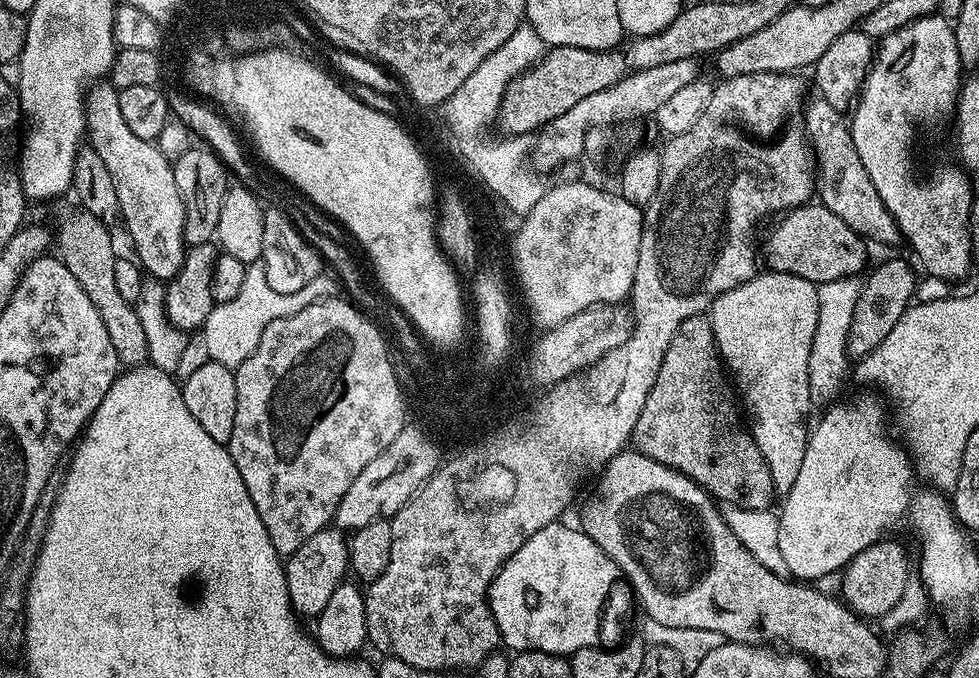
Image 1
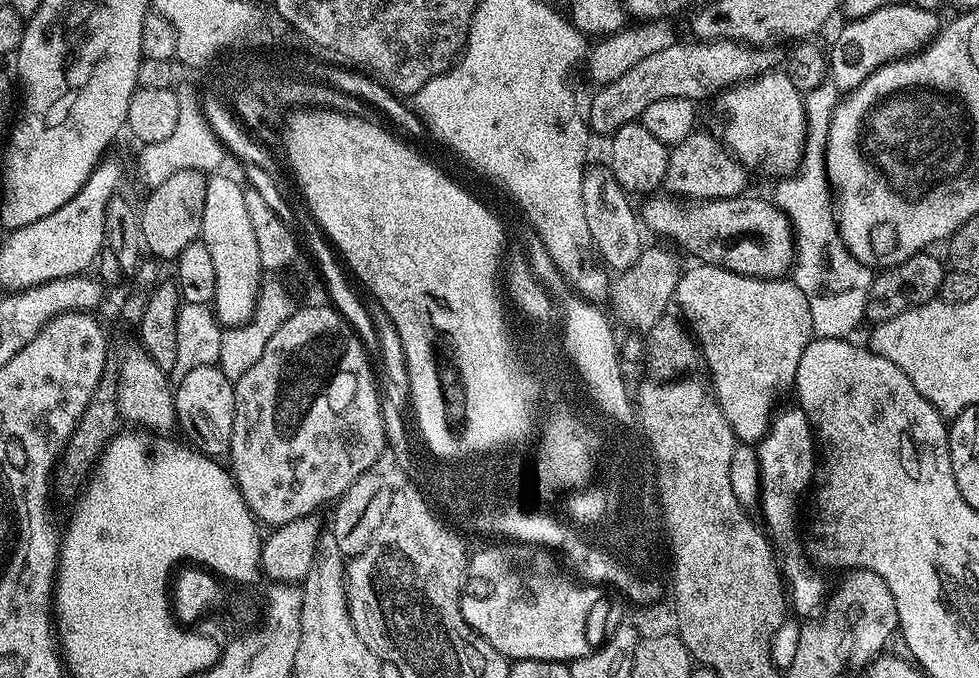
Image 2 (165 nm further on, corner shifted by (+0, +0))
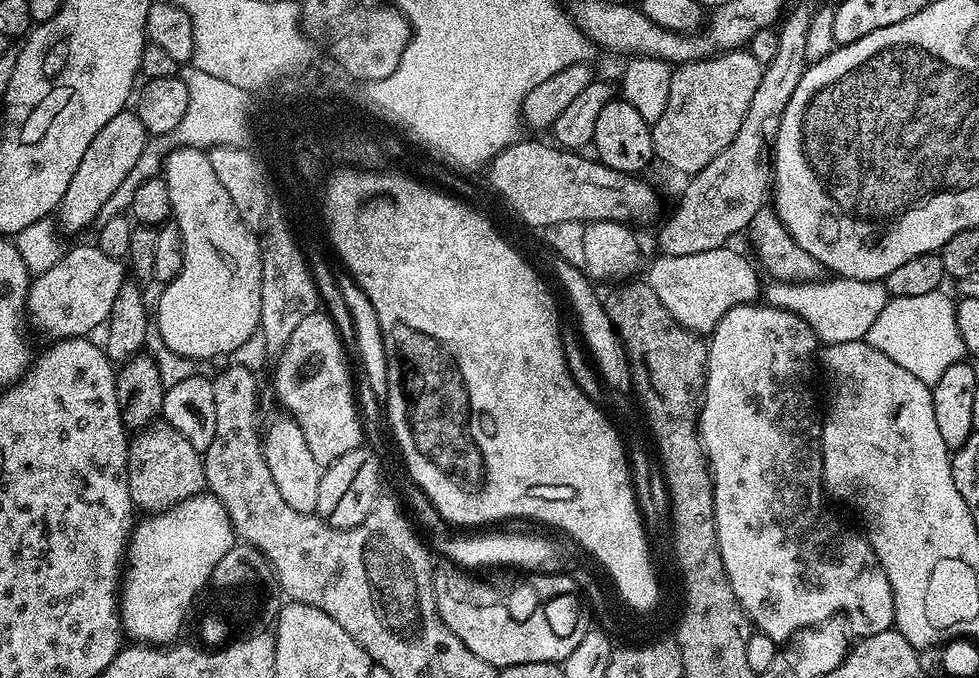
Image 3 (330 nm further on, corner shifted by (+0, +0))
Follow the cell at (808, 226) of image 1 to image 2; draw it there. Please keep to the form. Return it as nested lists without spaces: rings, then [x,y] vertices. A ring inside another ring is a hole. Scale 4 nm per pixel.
[[[652,194],[644,205],[638,208],[638,216],[643,227],[656,236],[665,236],[673,240],[677,249],[685,248],[702,264],[712,264],[716,268],[725,268],[734,274],[742,274],[759,280],[778,280],[791,273],[796,263],[796,233],[792,231],[792,221],[771,199],[759,200],[756,196],[741,194],[728,196],[724,200],[685,200],[671,194]]]

